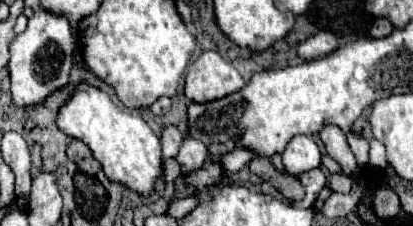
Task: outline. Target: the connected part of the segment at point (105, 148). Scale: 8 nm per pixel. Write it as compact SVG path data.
M80 84L70 102L60 108L58 126L68 136L82 140L92 150L94 158L102 164L108 180L120 182L140 196L150 196L156 192L156 182L164 170L160 138L140 116L122 112L106 92Z

